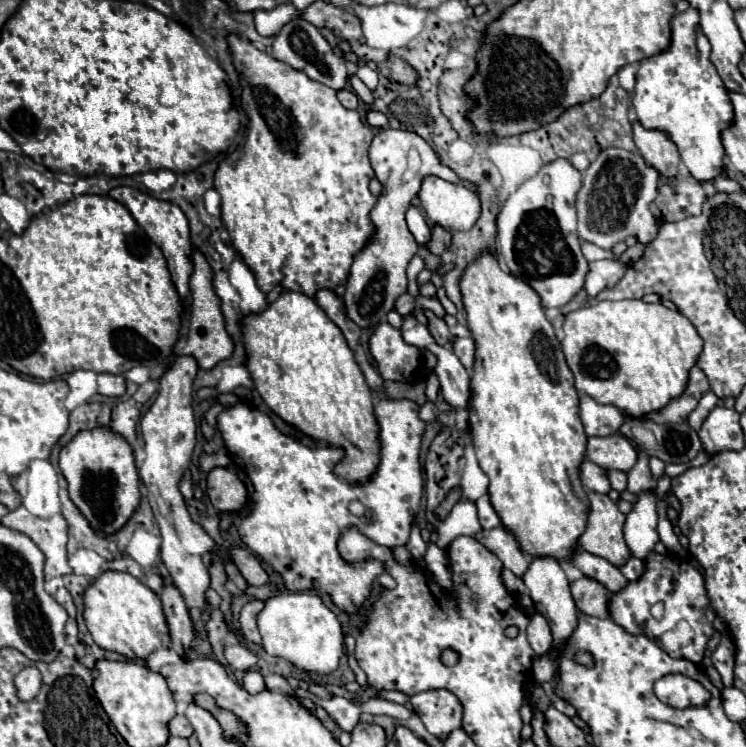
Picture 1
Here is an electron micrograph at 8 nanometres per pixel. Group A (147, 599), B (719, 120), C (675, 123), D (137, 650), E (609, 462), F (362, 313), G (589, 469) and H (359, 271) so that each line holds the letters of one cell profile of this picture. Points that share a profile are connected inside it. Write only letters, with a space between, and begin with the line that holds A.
A D
B C
E
F H
G

